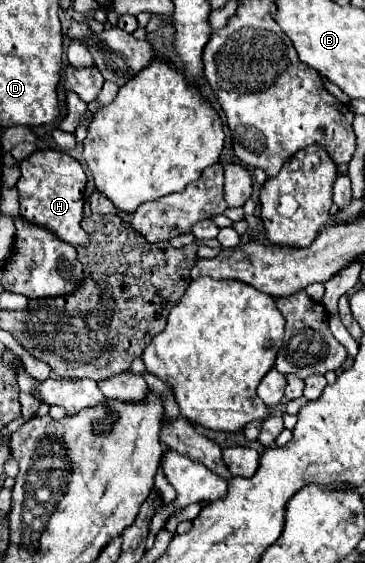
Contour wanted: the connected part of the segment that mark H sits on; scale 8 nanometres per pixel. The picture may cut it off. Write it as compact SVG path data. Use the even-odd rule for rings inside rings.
M36 151L20 163L20 179L16 183L20 199L20 215L24 221L52 231L58 239L78 247L88 245L90 239L82 231L82 207L84 207L84 187L86 173L82 165L62 151Z

